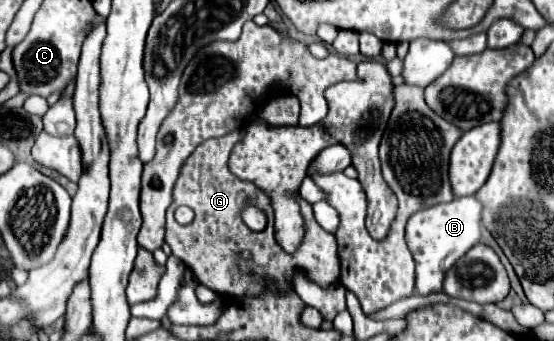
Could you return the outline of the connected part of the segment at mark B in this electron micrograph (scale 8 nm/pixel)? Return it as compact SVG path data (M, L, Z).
M467 196L419 210L407 220L405 238L417 264L417 294L441 292L445 272L481 238L481 204L475 196Z

